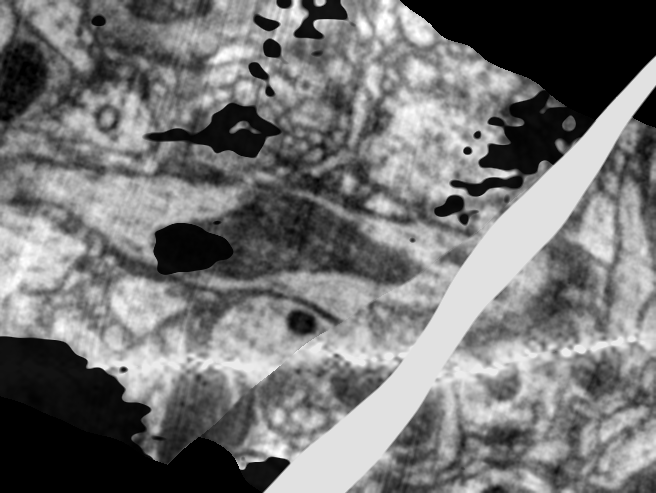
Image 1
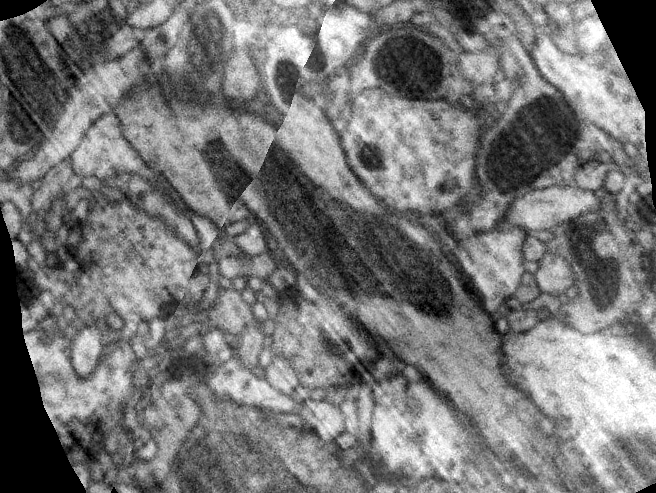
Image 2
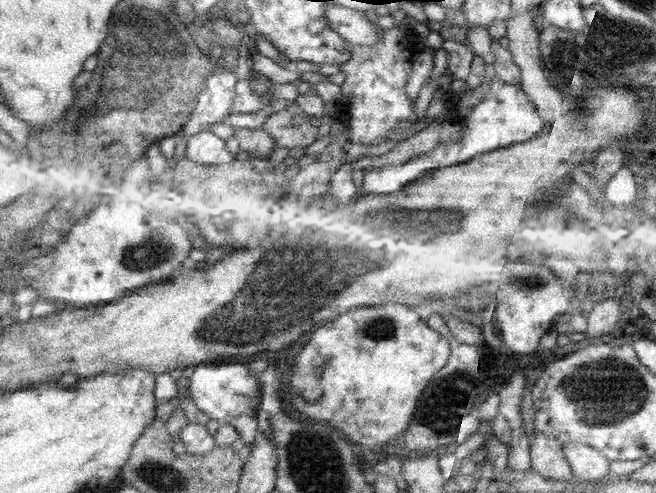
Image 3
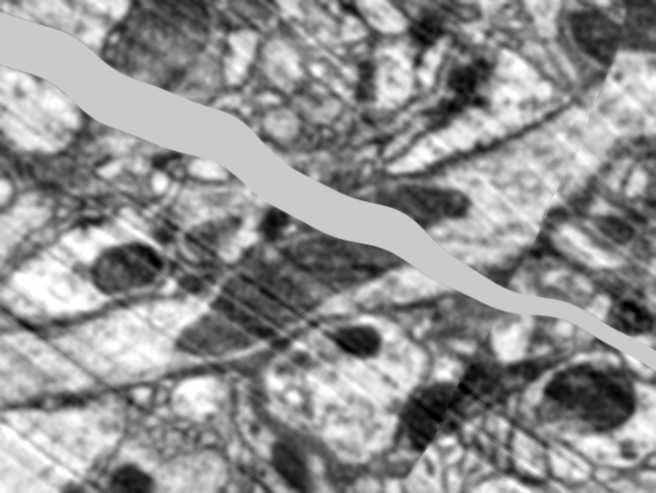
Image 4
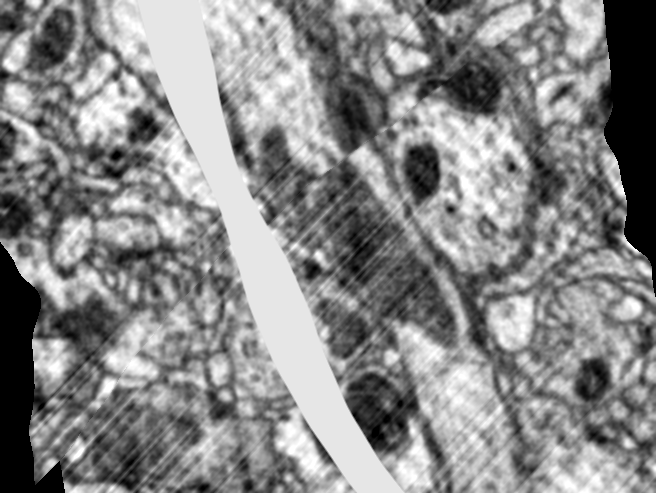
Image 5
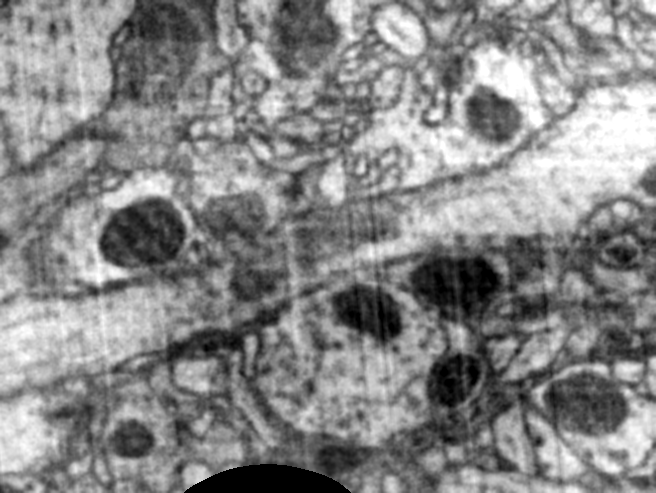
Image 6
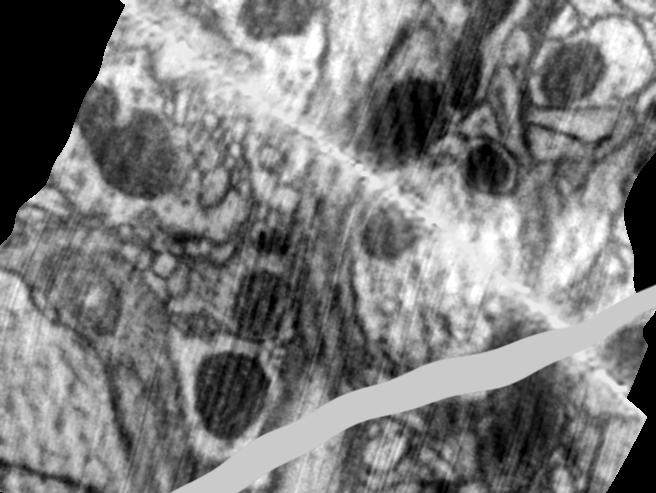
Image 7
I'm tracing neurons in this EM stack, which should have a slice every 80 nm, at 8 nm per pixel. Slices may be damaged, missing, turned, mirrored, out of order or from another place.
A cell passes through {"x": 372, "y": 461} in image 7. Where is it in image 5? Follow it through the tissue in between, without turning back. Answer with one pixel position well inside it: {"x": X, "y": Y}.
{"x": 510, "y": 317}

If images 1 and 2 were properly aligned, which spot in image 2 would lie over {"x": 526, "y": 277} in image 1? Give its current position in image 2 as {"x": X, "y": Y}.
{"x": 187, "y": 147}

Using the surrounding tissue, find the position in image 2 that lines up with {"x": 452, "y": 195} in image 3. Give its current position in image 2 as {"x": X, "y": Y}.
{"x": 196, "y": 169}

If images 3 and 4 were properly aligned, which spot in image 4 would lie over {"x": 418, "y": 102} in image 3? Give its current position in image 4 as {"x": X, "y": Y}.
{"x": 435, "y": 85}

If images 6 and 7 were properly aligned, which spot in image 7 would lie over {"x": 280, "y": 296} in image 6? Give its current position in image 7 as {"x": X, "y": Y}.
{"x": 345, "y": 298}

